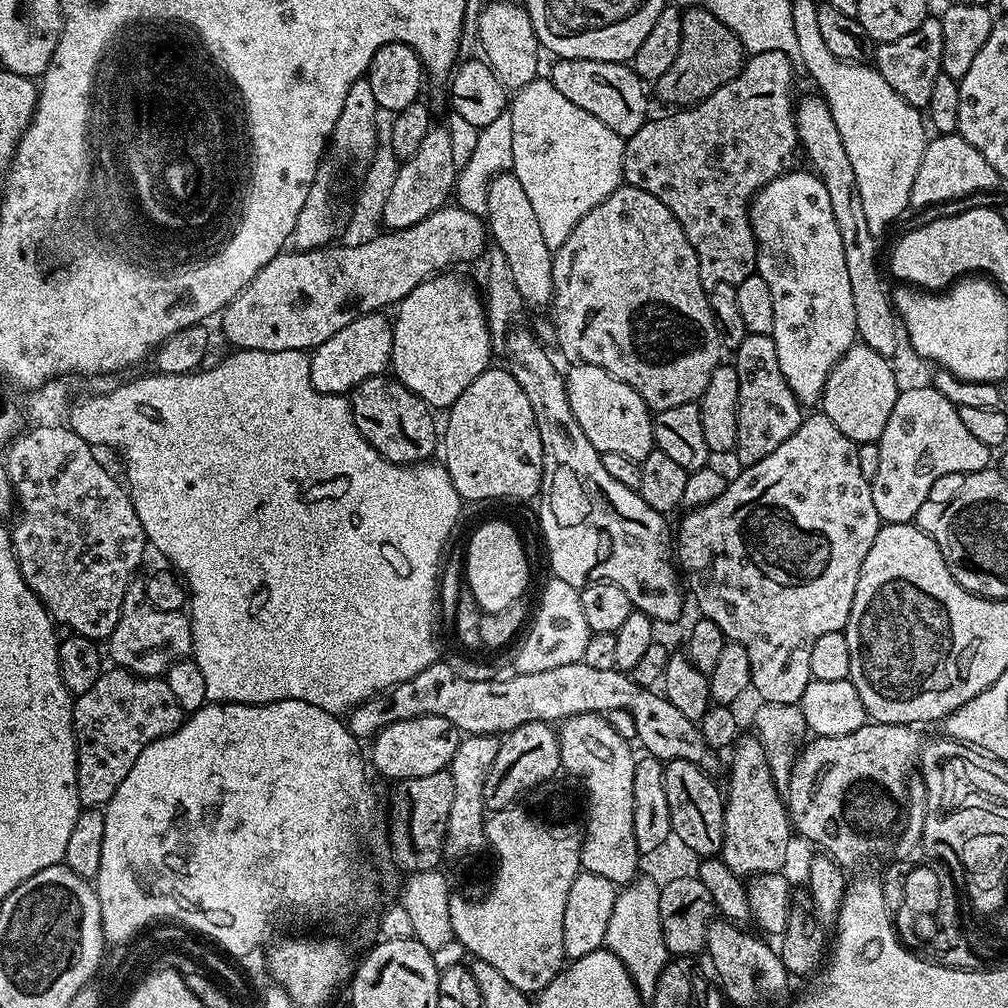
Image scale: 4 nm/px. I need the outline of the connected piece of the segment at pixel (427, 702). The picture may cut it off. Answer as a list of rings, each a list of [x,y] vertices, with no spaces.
[[[433,662],[430,666],[426,666],[426,670],[414,674],[414,678],[406,678],[406,682],[398,682],[394,686],[383,688],[382,691],[373,694],[369,700],[363,700],[358,707],[347,713],[346,723],[356,739],[361,742],[371,741],[376,733],[381,732],[386,726],[423,716],[446,718],[446,722],[450,722],[462,734],[469,736],[495,736],[512,732],[526,722],[539,720],[563,722],[569,716],[591,712],[606,714],[610,710],[626,710],[630,718],[634,718],[636,740],[644,747],[643,751],[647,755],[654,756],[661,762],[670,760],[694,762],[694,766],[698,766],[709,774],[715,773],[715,768],[719,766],[720,760],[716,757],[719,755],[700,733],[699,723],[686,718],[686,714],[682,714],[682,710],[678,710],[674,702],[670,702],[659,691],[638,686],[629,673],[622,672],[617,667],[610,670],[593,670],[583,662],[570,666],[554,666],[554,670],[541,670],[538,674],[516,672],[507,675],[504,679],[490,681],[466,681],[465,678],[456,677],[446,663]]]

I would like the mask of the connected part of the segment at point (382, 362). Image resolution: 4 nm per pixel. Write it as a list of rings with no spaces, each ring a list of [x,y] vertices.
[[[379,311],[367,312],[357,316],[348,326],[343,326],[333,337],[327,338],[310,352],[310,382],[314,382],[314,390],[325,392],[331,396],[351,393],[366,378],[383,376],[389,371],[392,362],[392,320],[384,317]]]

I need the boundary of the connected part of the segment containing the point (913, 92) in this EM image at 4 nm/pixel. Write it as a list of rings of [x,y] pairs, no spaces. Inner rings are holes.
[[[929,18],[914,30],[914,34],[905,34],[902,38],[894,38],[894,42],[876,44],[874,48],[875,68],[882,78],[890,82],[890,86],[903,100],[910,102],[915,108],[927,109],[930,94],[934,91],[934,82],[942,75],[942,26],[939,19]]]

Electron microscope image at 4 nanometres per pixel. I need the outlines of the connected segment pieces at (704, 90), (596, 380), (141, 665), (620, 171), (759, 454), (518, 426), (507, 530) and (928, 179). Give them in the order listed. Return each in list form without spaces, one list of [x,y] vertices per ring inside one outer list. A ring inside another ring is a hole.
[[[690,8],[682,15],[682,43],[678,45],[678,58],[674,66],[654,81],[654,96],[668,106],[691,106],[704,100],[718,86],[730,82],[744,69],[746,53],[742,42],[714,14],[705,8]]]
[[[572,364],[564,376],[566,394],[570,398],[570,410],[578,418],[586,438],[594,442],[600,452],[626,454],[626,458],[644,460],[654,451],[652,443],[653,413],[638,398],[638,394],[626,382],[614,378],[606,370],[589,364]]]
[[[133,579],[122,598],[116,628],[107,637],[106,652],[112,655],[117,669],[134,676],[160,678],[176,660],[192,655],[192,622],[183,611],[158,610],[146,598],[144,580]]]
[[[537,76],[526,86],[517,89],[508,111],[512,116],[512,158],[511,171],[529,196],[530,206],[537,215],[542,238],[548,249],[555,252],[570,236],[570,231],[590,210],[621,187],[624,177],[624,141],[614,130],[603,125],[598,118],[586,110],[579,109],[574,102],[558,91],[551,79]]]
[[[771,335],[745,336],[742,346],[735,348],[734,356],[738,374],[738,438],[734,457],[740,466],[747,466],[774,454],[774,450],[798,430],[802,406],[794,398],[794,390],[790,390],[778,366],[778,354]]]
[[[489,366],[485,372],[478,374],[462,394],[453,402],[451,408],[447,409],[448,421],[442,424],[442,452],[444,457],[442,463],[446,471],[450,474],[450,482],[454,482],[454,490],[458,490],[461,501],[468,500],[528,500],[539,497],[540,483],[542,482],[542,438],[538,438],[538,422],[534,422],[534,409],[530,407],[530,402],[526,399],[526,394],[522,391],[522,386],[508,373],[507,367]]]
[[[488,520],[472,532],[468,553],[464,556],[466,586],[474,594],[481,613],[503,610],[510,602],[521,599],[528,588],[528,552],[524,540],[512,524],[504,520]]]
[[[936,134],[925,143],[922,162],[918,162],[918,174],[914,174],[914,187],[910,190],[910,205],[915,208],[928,208],[931,204],[944,204],[947,200],[960,200],[975,192],[988,192],[1001,187],[998,170],[958,134]]]

